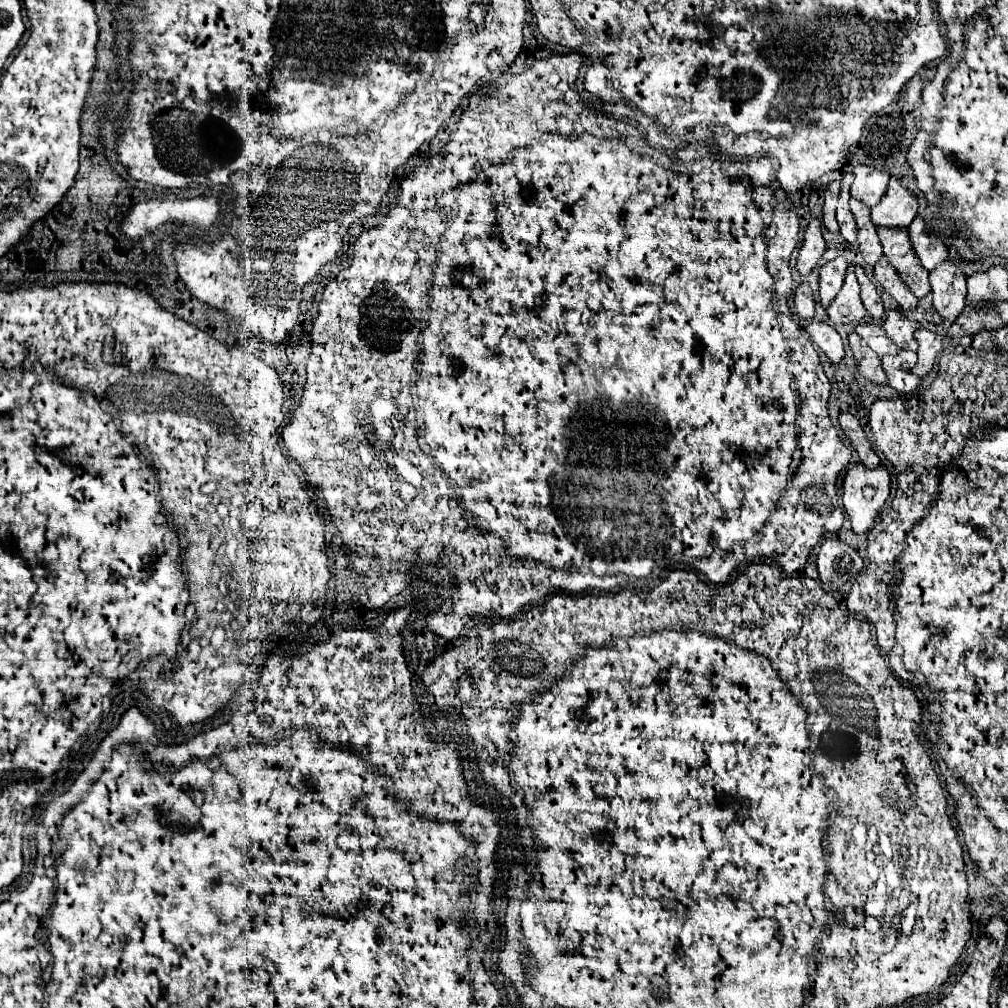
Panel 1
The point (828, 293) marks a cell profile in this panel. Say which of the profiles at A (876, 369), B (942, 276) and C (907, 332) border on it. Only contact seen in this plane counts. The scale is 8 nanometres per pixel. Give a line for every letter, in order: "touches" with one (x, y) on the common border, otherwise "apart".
A: apart
B: apart
C: apart

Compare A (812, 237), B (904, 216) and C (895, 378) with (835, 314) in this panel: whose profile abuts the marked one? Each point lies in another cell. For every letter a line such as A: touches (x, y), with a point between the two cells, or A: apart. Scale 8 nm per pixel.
A: apart
B: apart
C: apart

